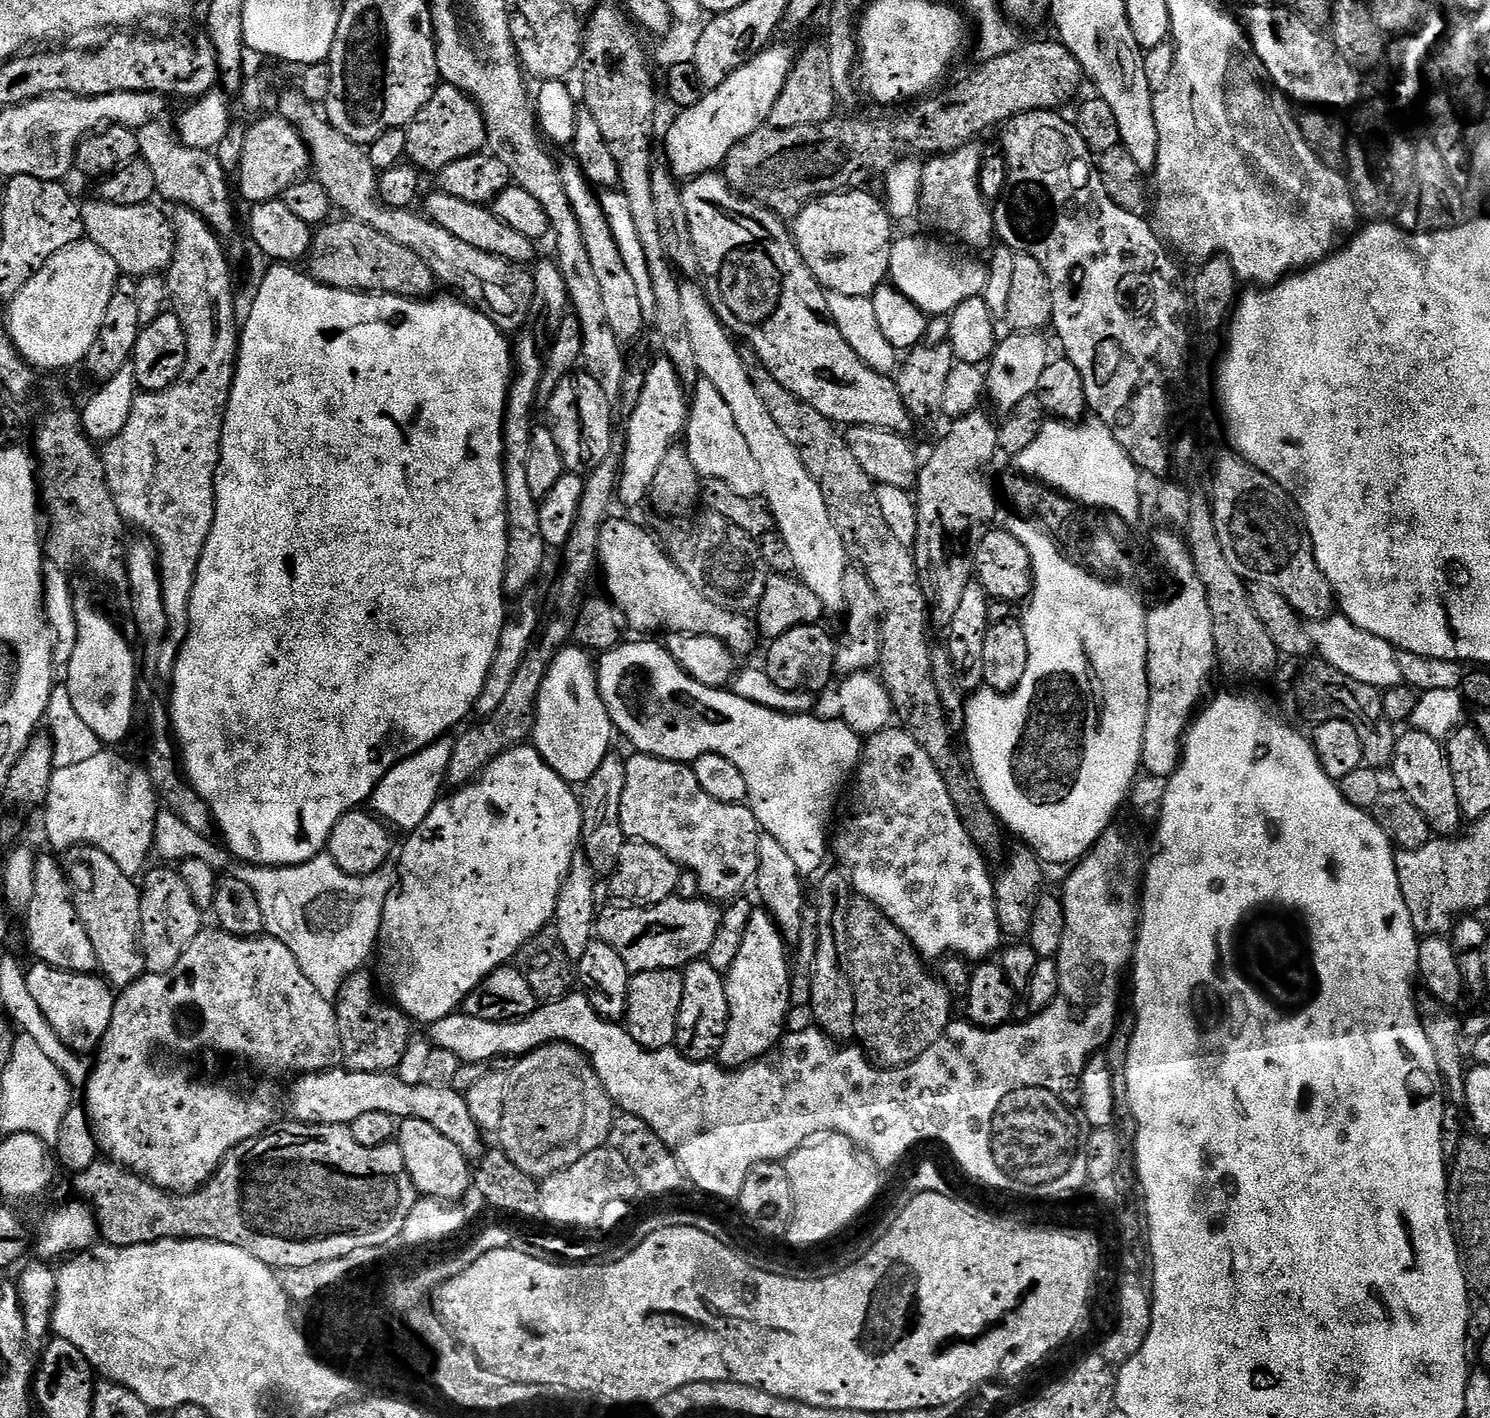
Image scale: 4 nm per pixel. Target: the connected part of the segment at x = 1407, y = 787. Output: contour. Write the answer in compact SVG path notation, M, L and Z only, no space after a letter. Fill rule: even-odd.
M1404 730L1397 735L1390 773L1396 779L1395 787L1422 810L1422 818L1440 838L1452 838L1462 823L1457 791L1454 790L1454 774L1450 774L1447 747L1430 734L1415 730Z

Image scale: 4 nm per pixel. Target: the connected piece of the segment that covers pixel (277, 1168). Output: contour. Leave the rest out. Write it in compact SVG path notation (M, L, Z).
M291 1123L282 1125L280 1129L277 1127L275 1130L269 1130L257 1136L255 1140L247 1140L234 1150L230 1150L230 1154L220 1164L219 1170L201 1188L193 1192L167 1192L164 1188L159 1188L158 1185L145 1180L137 1172L130 1172L127 1168L123 1168L110 1159L98 1158L86 1171L75 1173L76 1192L80 1195L77 1197L90 1205L92 1215L96 1218L99 1239L110 1248L129 1248L163 1240L209 1240L219 1244L238 1246L242 1250L246 1250L246 1254L254 1254L254 1258L258 1258L258 1262L262 1262L268 1268L281 1270L311 1266L314 1262L342 1258L348 1255L350 1250L361 1249L362 1246L391 1245L391 1240L395 1241L399 1237L400 1231L404 1229L406 1218L410 1218L410 1210L418 1199L414 1182L406 1170L406 1158L402 1158L400 1145L393 1142L373 1148L358 1146L358 1142L354 1142L351 1127L343 1124Z

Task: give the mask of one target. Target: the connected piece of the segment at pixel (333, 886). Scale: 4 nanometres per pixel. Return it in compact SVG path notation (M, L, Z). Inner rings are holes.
M326 854L318 855L310 862L302 862L301 864L290 866L289 868L266 868L254 864L245 864L243 862L237 863L235 866L237 867L234 868L235 876L242 878L246 882L246 886L250 886L250 890L254 890L254 894L258 898L258 906L262 906L265 933L273 936L278 942L282 942L282 946L286 946L290 950L290 954L294 954L294 958L298 958L298 966L302 966L302 974L306 974L306 978L310 978L310 983L314 985L314 990L318 990L318 994L322 994L322 998L335 1001L348 975L351 974L351 972L361 971L361 969L367 965L364 963L366 963L371 956L373 959L374 953L377 951L378 941L380 939L380 927L382 926L382 910L386 906L386 898L394 886L393 869L385 866L374 874L351 876L341 870Z

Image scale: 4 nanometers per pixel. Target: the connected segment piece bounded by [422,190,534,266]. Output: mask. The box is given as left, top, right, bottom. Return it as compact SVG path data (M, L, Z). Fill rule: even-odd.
M433 190L428 197L426 196L423 197L423 200L425 199L424 208L422 207L423 215L433 220L438 226L442 226L442 230L454 234L454 238L458 238L478 250L486 250L486 254L506 258L515 264L528 266L533 263L534 242L530 238L526 238L526 234L518 234L518 230L506 226L506 222L502 222L493 214L491 207L462 202L462 198L454 198L454 194L446 194L439 190Z

